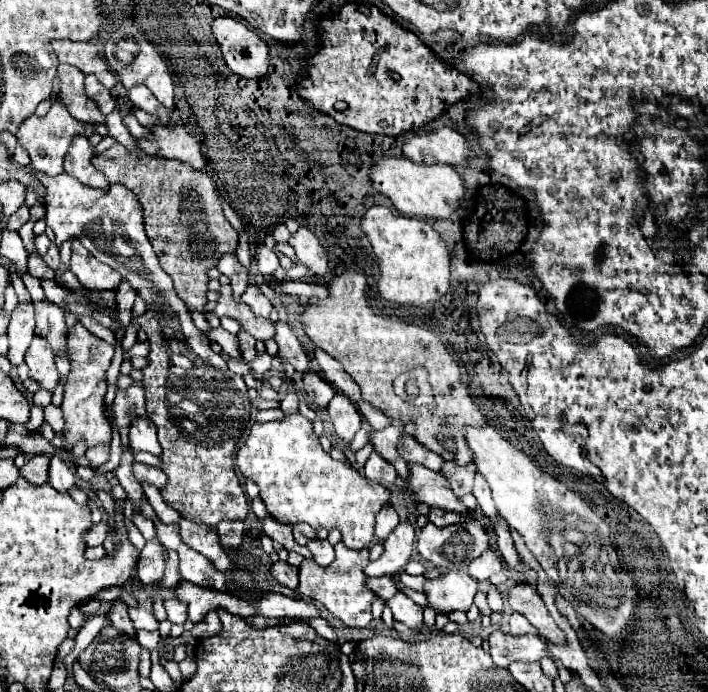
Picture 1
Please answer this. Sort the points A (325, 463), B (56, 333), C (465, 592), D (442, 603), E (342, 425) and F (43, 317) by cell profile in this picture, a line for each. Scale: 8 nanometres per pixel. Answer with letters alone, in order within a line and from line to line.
A
B F
C D
E

